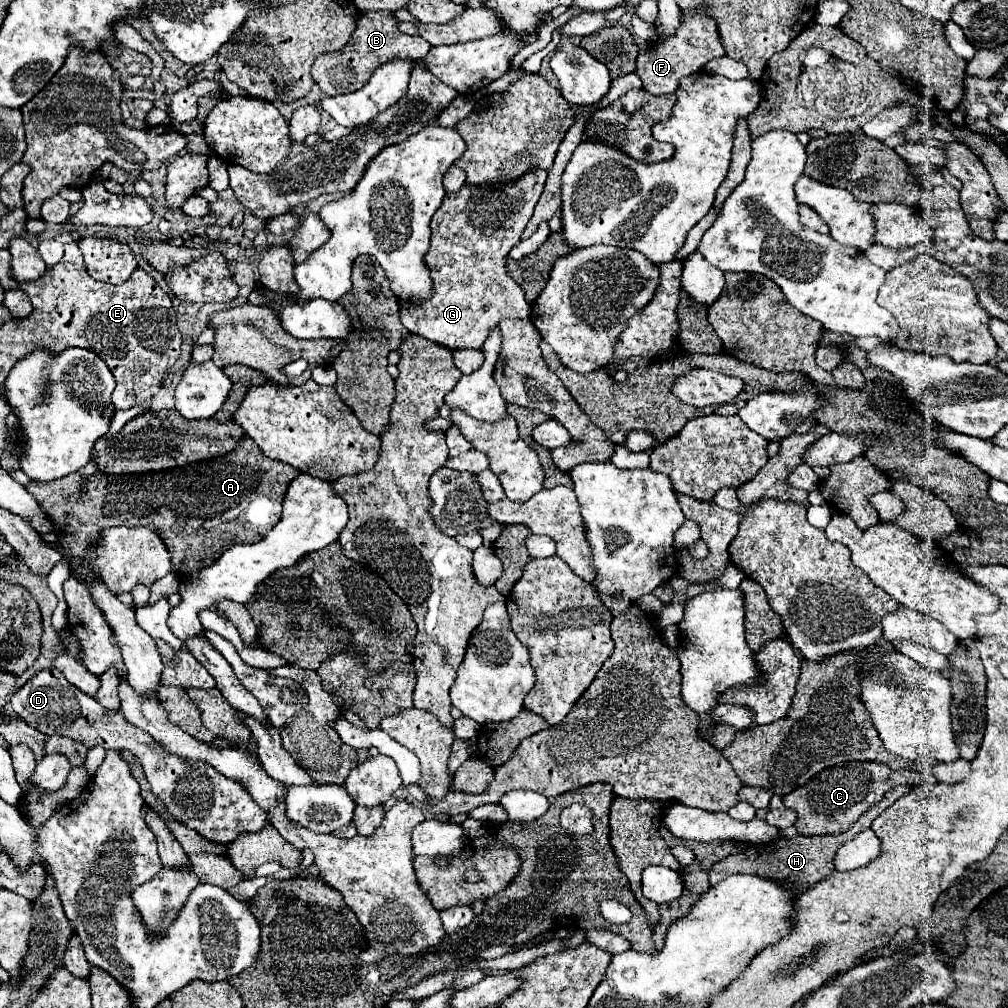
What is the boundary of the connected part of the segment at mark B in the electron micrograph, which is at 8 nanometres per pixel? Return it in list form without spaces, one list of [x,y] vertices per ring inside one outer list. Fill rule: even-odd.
[[[385,10],[371,12],[371,14],[359,12],[359,22],[357,22],[355,32],[351,34],[351,40],[341,50],[321,54],[319,58],[315,58],[315,62],[311,66],[311,76],[325,96],[339,96],[339,94],[347,94],[347,92],[355,92],[355,90],[363,88],[367,78],[383,62],[387,62],[387,60],[421,60],[429,52],[429,48],[431,48],[431,44],[423,42],[423,38],[403,34],[397,28],[395,18],[391,18],[391,12],[385,12]]]

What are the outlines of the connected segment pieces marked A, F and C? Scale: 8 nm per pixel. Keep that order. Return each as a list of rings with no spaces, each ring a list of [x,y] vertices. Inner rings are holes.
[[[245,438],[237,450],[225,454],[215,460],[205,460],[199,464],[159,470],[159,472],[145,472],[145,474],[101,474],[95,472],[87,478],[87,486],[81,486],[81,474],[69,474],[67,478],[55,482],[31,482],[27,490],[39,500],[39,504],[49,512],[49,518],[55,522],[61,534],[61,542],[65,552],[77,558],[95,558],[89,548],[93,542],[103,534],[103,530],[127,524],[127,526],[151,526],[167,544],[171,552],[171,572],[179,576],[179,580],[193,580],[193,576],[211,566],[225,548],[233,544],[253,544],[267,536],[267,532],[279,522],[281,518],[281,504],[283,496],[291,484],[291,480],[299,472],[293,466],[287,466],[279,460],[271,460],[263,456],[259,446]]]
[[[697,10],[691,18],[681,18],[681,24],[679,24],[677,34],[673,38],[669,38],[661,46],[649,44],[647,52],[639,54],[635,74],[641,78],[643,90],[647,90],[649,94],[653,94],[653,96],[671,94],[677,90],[679,80],[683,76],[689,76],[689,74],[703,70],[709,60],[721,58],[721,56],[725,56],[725,50],[719,42],[715,20],[709,18],[705,10]]]
[[[847,762],[819,772],[811,782],[793,790],[783,798],[783,804],[797,812],[795,828],[803,836],[821,836],[821,834],[841,834],[857,822],[863,812],[867,812],[873,804],[881,802],[883,796],[901,784],[925,784],[927,776],[909,770],[891,770],[885,764],[877,762]]]

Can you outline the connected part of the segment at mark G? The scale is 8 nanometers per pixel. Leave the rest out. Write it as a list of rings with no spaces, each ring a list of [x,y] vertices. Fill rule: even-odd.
[[[531,168],[523,176],[503,182],[503,184],[481,184],[471,186],[465,184],[459,192],[445,194],[441,208],[435,212],[431,220],[431,248],[425,254],[425,264],[431,270],[433,294],[423,302],[403,302],[399,318],[401,324],[435,344],[441,344],[449,350],[459,348],[481,348],[487,340],[489,332],[505,318],[529,318],[531,306],[525,302],[525,294],[517,282],[513,282],[505,272],[505,258],[509,250],[521,240],[521,234],[533,216],[533,208],[543,192],[547,180],[547,170]]]

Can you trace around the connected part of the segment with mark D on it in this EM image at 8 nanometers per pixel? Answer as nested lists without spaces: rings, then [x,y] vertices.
[[[45,668],[37,672],[11,694],[9,702],[19,718],[47,736],[67,736],[85,744],[87,748],[103,746],[105,750],[115,748],[133,752],[145,770],[153,794],[165,802],[167,812],[177,822],[185,824],[211,842],[231,844],[237,836],[245,832],[261,832],[271,824],[267,810],[261,808],[239,782],[225,778],[203,760],[191,762],[183,756],[171,754],[147,732],[127,724],[121,712],[107,712],[95,698],[69,684],[57,668]]]

